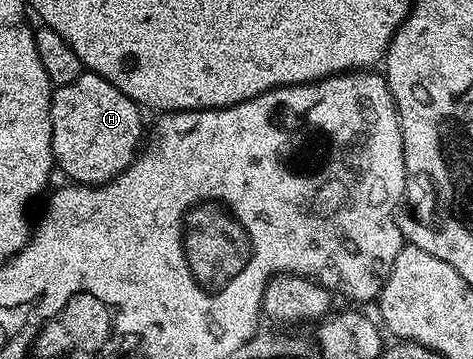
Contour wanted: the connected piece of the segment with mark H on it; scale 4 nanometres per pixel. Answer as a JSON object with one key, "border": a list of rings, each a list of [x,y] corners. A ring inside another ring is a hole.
{"border":[[[85,70],[80,77],[74,82],[70,82],[66,86],[61,88],[56,88],[52,94],[52,105],[50,106],[50,126],[52,127],[52,158],[54,164],[61,167],[68,175],[69,181],[75,182],[77,184],[106,184],[110,180],[115,180],[118,174],[122,174],[127,170],[129,166],[132,165],[132,161],[136,159],[137,152],[140,151],[142,147],[142,141],[146,136],[146,124],[144,128],[144,120],[140,117],[140,112],[142,113],[141,105],[137,104],[135,100],[131,100],[126,94],[122,94],[122,90],[118,90],[118,86],[114,86],[106,78],[102,78],[98,74]]]}

